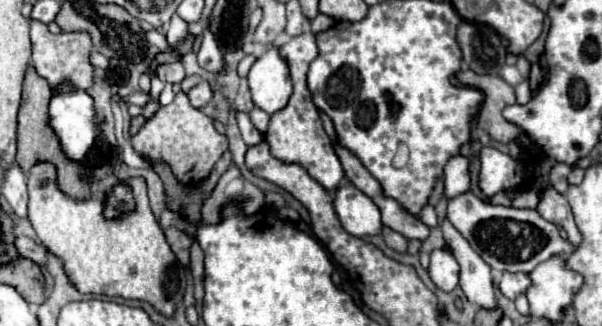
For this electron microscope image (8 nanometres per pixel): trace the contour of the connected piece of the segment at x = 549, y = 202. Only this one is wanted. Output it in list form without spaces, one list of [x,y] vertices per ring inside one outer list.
[[[548,187],[548,189],[544,189],[544,191],[540,193],[538,213],[540,213],[546,221],[550,221],[550,223],[562,227],[562,229],[566,231],[570,243],[578,245],[578,243],[582,241],[582,235],[580,235],[580,231],[578,231],[578,227],[576,227],[576,223],[574,223],[574,217],[572,217],[568,199],[562,197],[558,191],[554,191],[552,187]]]

